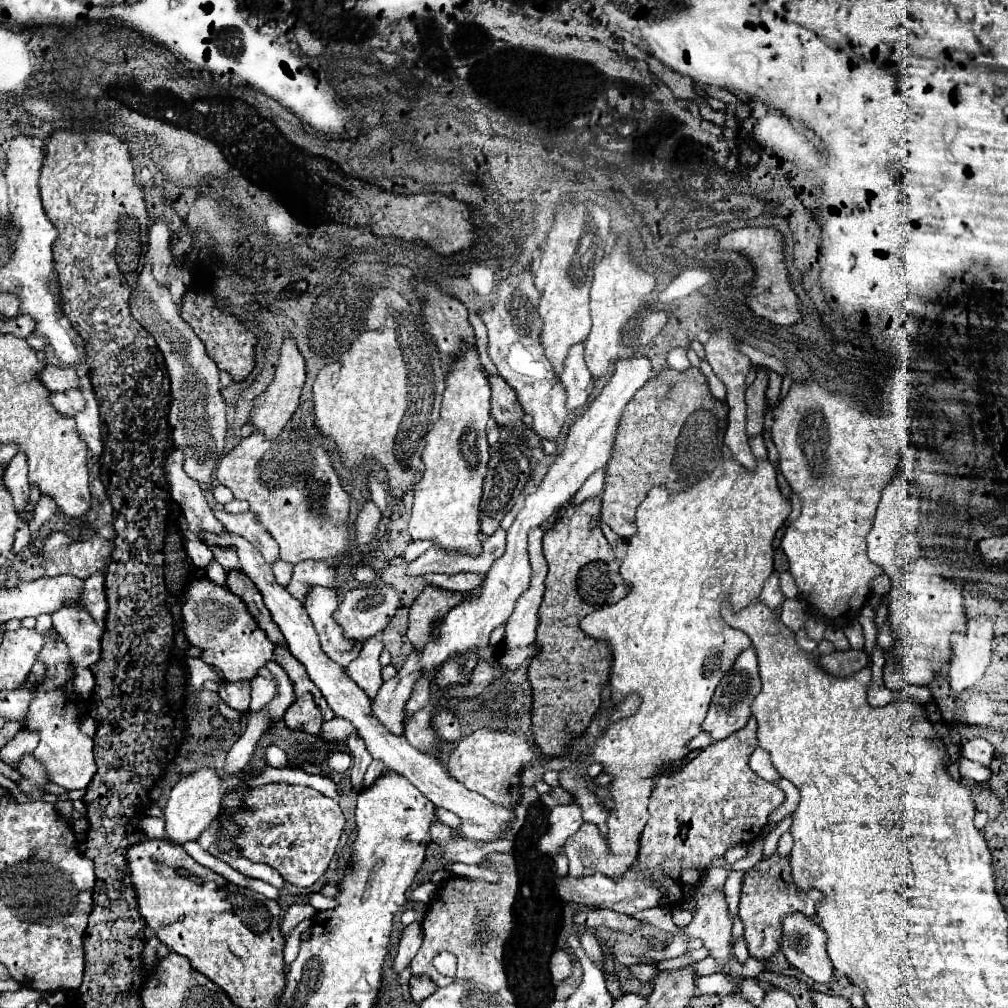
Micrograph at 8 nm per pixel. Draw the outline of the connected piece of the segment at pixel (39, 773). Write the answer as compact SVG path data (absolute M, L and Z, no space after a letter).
M23 755L13 769L23 777L17 783L19 791L45 791L45 785L51 783L45 767L33 755Z

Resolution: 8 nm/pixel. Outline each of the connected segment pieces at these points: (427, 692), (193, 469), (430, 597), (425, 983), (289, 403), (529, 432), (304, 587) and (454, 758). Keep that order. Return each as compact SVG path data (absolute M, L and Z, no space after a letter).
M423 673L419 679L417 679L417 683L415 683L415 687L413 687L413 693L411 693L411 699L407 701L407 715L411 715L411 713L415 713L415 711L419 711L419 709L423 709L425 705L429 705L429 701L431 701L431 679L429 679L429 675L427 673Z
M151 263L141 269L129 297L129 307L133 317L155 337L159 351L163 353L167 373L171 379L171 409L169 425L173 429L175 445L185 453L185 473L199 481L211 483L215 475L217 461L225 451L225 399L221 397L219 369L215 361L207 355L203 341L195 331L181 319L177 305L173 303L169 289L155 281L151 273Z
M425 585L425 589L419 593L419 597L409 609L407 639L411 641L411 647L417 651L425 649L431 635L431 623L435 619L445 617L445 613L449 613L449 609L465 601L467 595L469 593L441 589L439 585Z
M413 975L409 979L409 991L411 991L413 1001L421 1003L421 1001L425 1001L429 995L433 995L437 991L437 985L425 975Z
M287 335L283 339L283 345L281 345L281 355L279 355L279 365L277 365L275 379L267 387L267 391L261 393L253 401L253 411L249 415L249 423L253 423L255 429L261 429L267 437L277 437L281 433L281 429L285 427L285 423L295 413L297 405L299 405L299 395L301 395L301 389L305 385L305 373L307 373L305 359L303 359L301 351L297 349L295 337L293 335Z
M489 375L489 381L491 381L491 391L493 391L493 397L491 397L491 415L495 417L495 421L499 425L509 425L519 435L525 435L525 445L529 449L541 447L541 439L537 437L537 433L533 433L533 429L529 429L529 427L525 427L521 423L521 419L523 419L525 413L523 413L521 405L517 405L515 391L501 377Z
M301 561L293 567L287 591L305 605L305 599L315 585L335 589L335 583L337 583L337 565L331 565L327 561Z
M477 729L469 737L461 739L459 745L453 749L447 771L469 791L481 793L489 801L515 811L521 799L521 771L525 769L523 761L533 761L533 751L529 749L529 743L523 739L521 731Z

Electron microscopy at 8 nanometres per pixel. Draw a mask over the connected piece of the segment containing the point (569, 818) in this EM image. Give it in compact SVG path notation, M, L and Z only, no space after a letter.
M559 805L559 807L555 807L549 813L547 831L537 839L537 849L555 859L563 851L565 841L573 833L577 833L581 825L583 825L581 809L577 809L575 805Z

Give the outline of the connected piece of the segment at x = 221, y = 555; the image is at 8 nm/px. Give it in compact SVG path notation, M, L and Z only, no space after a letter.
M211 549L213 551L213 557L223 565L223 569L225 571L229 571L229 569L239 569L237 567L237 555L233 553L233 549Z

